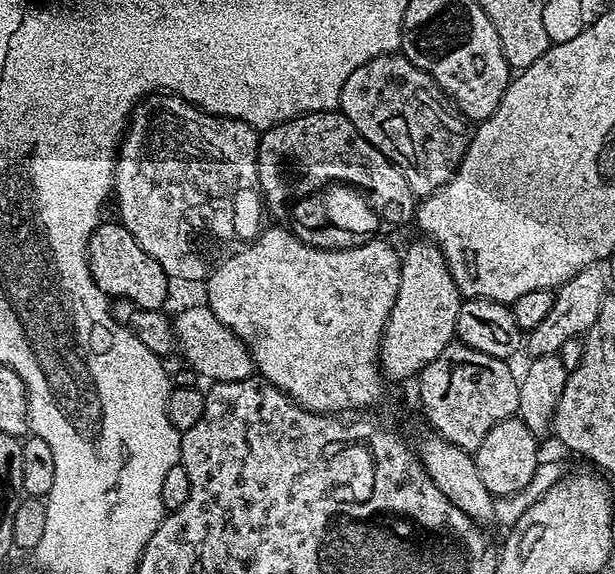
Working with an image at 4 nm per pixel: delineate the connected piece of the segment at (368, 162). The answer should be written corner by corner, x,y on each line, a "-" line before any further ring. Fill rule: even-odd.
342,112
306,113
262,130
258,188
263,189
265,201
283,201
287,193
305,193
307,189
315,189
315,185
323,185
330,177
339,177
339,181
355,181
355,185
371,189
375,205
379,205
379,209
387,209
399,226
412,220
417,198
409,183
405,183
405,175
401,175
398,167
381,155
373,143
359,136
357,127
353,127

